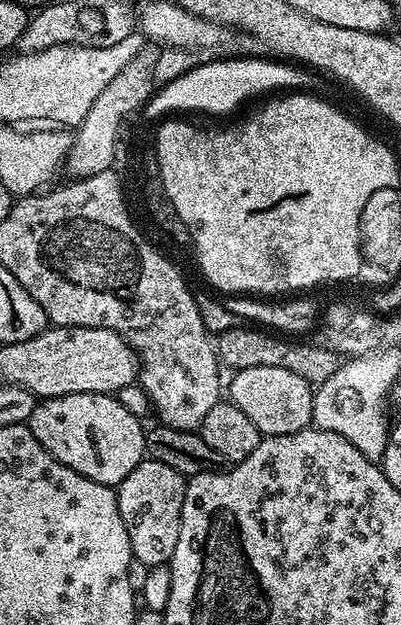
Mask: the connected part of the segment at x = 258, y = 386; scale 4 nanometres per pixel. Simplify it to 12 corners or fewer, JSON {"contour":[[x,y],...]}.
{"contour":[[245,367],[229,400],[263,437],[312,424],[312,382]]}

